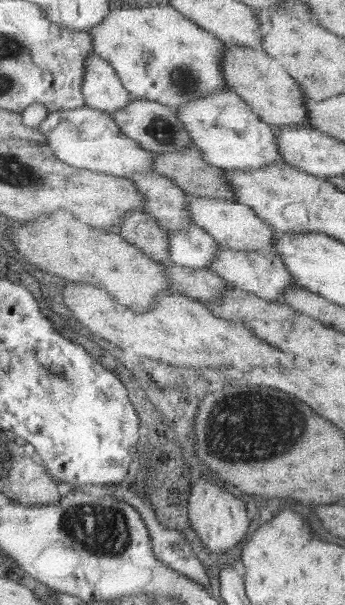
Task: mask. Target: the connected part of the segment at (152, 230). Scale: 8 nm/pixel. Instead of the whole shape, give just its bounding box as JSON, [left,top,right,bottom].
[120,210,170,261]

